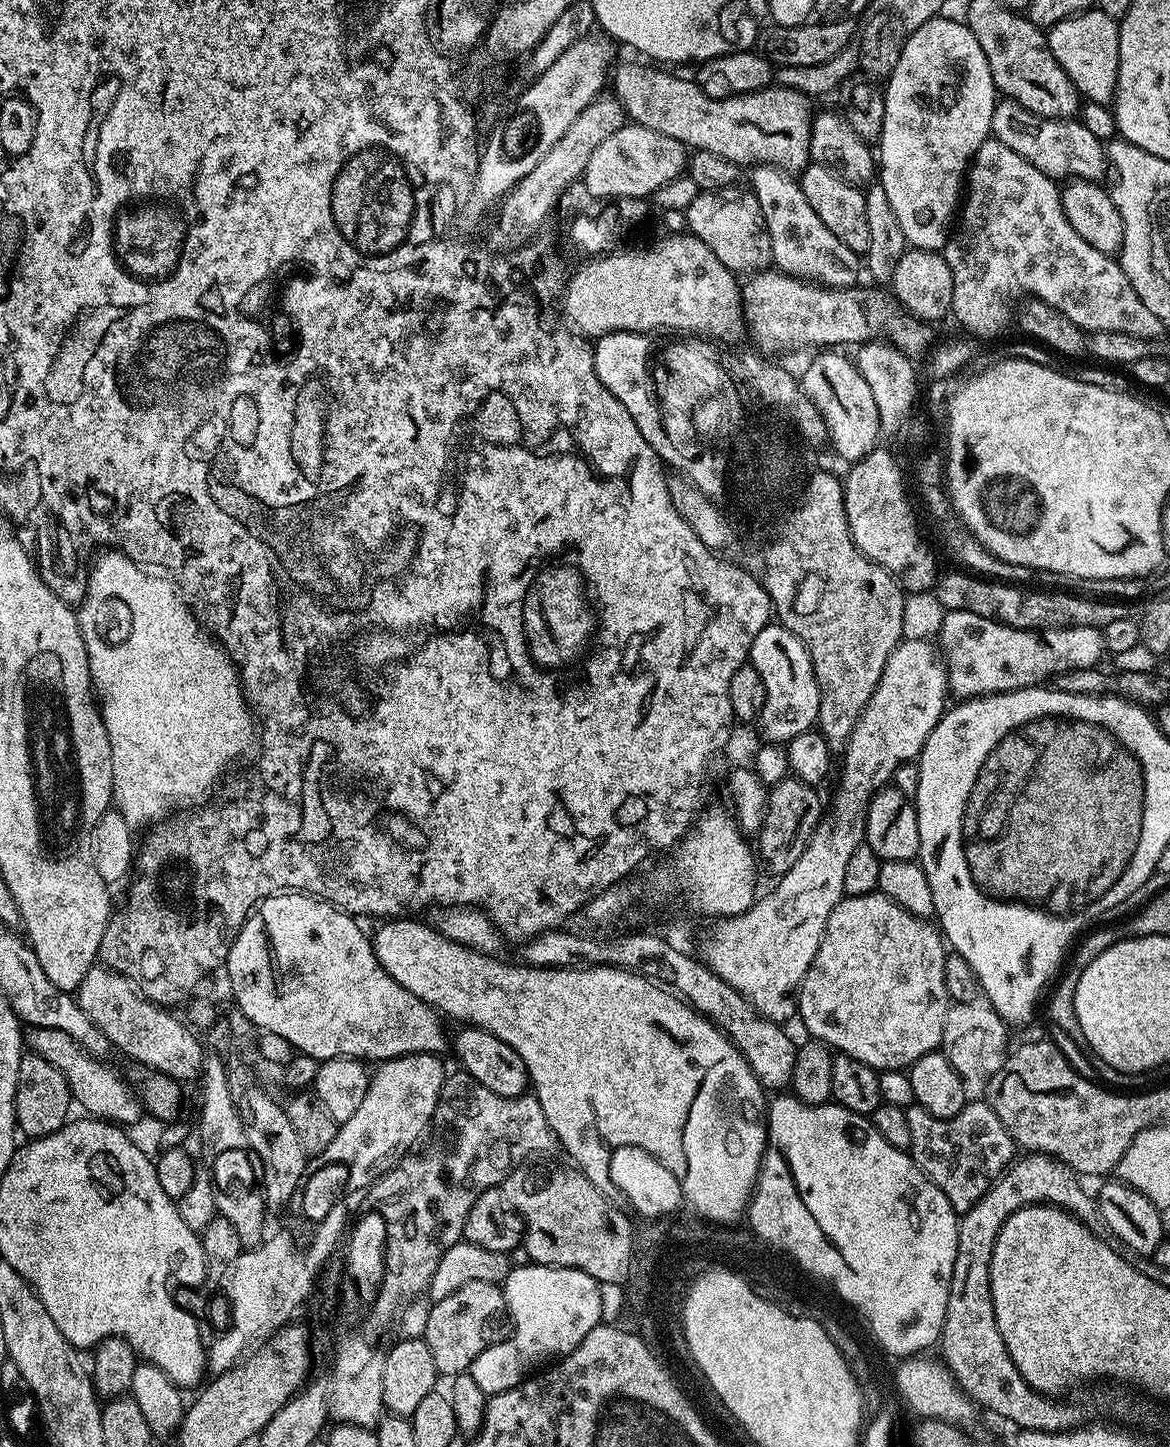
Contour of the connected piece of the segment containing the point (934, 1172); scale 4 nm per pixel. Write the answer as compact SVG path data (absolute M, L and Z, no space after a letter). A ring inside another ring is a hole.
M969 1102L957 1116L945 1120L934 1118L925 1108L913 1106L906 1111L906 1122L910 1122L912 1161L946 1194L958 1214L968 1212L970 1206L979 1202L1013 1163L1012 1136L986 1102Z

